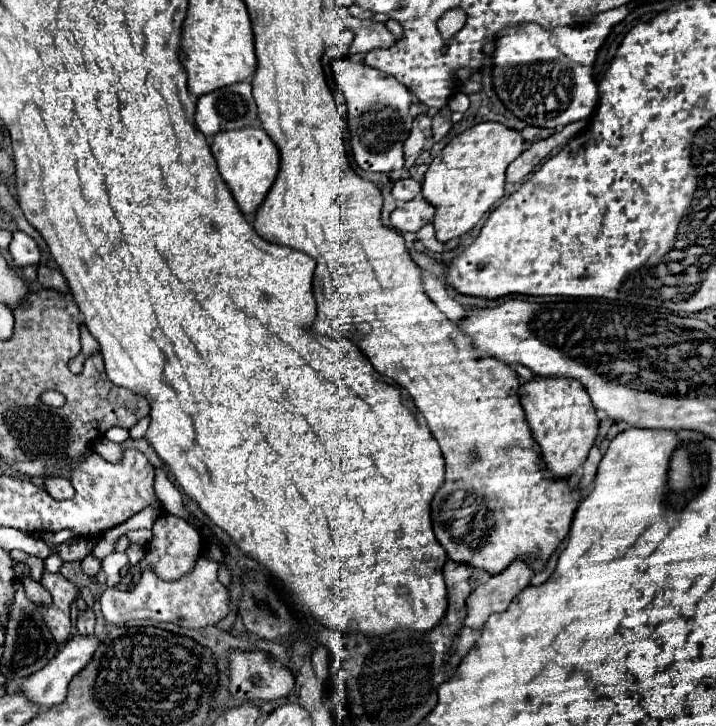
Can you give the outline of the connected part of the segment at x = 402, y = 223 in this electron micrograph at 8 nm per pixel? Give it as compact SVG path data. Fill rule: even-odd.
M422 197L398 205L390 215L390 225L402 233L416 233L434 219L436 209Z

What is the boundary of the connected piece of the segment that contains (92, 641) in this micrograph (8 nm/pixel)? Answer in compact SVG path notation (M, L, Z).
M74 635L72 639L68 639L62 649L58 651L58 655L46 665L42 667L40 671L36 671L34 675L30 675L28 679L24 679L22 683L22 691L26 693L28 699L32 699L34 703L38 703L42 709L48 709L52 705L58 705L66 699L66 689L68 689L68 683L72 681L74 675L78 675L82 671L82 667L86 667L90 663L90 659L94 657L96 653L96 647L98 647L98 637L96 635Z

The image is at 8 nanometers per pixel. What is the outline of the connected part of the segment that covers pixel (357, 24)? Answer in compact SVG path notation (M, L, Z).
M338 7L336 17L354 31L354 41L350 45L352 53L368 53L370 49L376 47L392 47L392 33L386 29L384 23L378 23L374 19L354 19L352 15L348 15L348 11L344 7Z

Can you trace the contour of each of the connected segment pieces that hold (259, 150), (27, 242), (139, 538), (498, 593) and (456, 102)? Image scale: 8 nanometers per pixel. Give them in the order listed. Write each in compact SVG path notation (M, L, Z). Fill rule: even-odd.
M242 129L242 131L222 131L212 139L212 153L218 163L218 171L226 185L230 187L238 207L246 215L254 215L264 203L274 179L280 171L280 151L264 129Z
M22 231L12 233L12 243L8 247L10 257L16 267L26 267L26 265L38 265L40 261L40 249L32 237L28 237Z
M136 529L136 531L128 531L126 537L132 541L132 543L138 543L138 545L146 545L150 541L150 529Z
M514 559L506 571L492 575L486 583L478 585L470 597L466 599L468 617L464 621L466 627L482 629L492 613L502 613L510 605L510 601L528 587L534 571L526 563L526 559Z
M456 93L456 95L452 95L448 107L450 107L452 111L460 111L460 113L464 113L464 111L468 109L468 95L464 95L464 93Z

